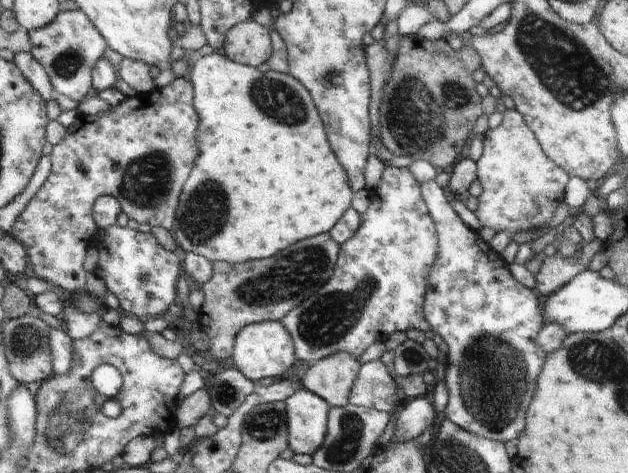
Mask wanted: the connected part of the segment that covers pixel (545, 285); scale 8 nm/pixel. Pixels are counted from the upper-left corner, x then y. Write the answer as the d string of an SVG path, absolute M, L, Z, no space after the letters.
M592 239L580 246L579 256L563 258L561 255L546 258L536 277L536 291L541 297L556 293L566 283L569 283L578 273L589 267L594 255L604 247L598 239Z

